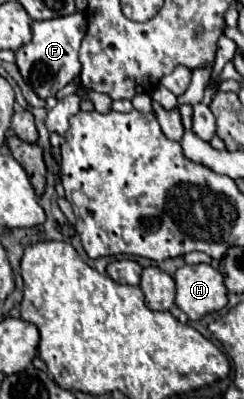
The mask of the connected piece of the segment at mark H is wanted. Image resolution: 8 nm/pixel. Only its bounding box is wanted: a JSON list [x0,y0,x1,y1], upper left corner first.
[174,265,226,321]

